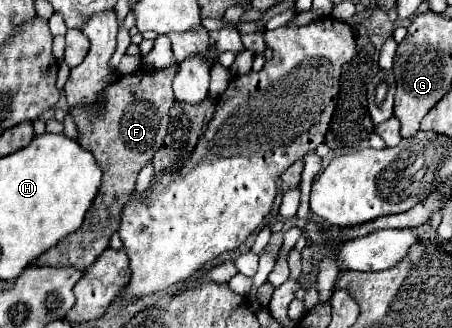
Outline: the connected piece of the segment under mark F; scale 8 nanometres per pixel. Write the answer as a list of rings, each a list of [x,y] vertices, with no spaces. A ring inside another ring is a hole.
[[[177,64],[161,70],[135,70],[133,74],[117,78],[117,82],[107,88],[103,116],[87,114],[81,108],[69,110],[79,128],[79,144],[93,152],[103,168],[103,184],[81,228],[65,236],[57,246],[49,248],[41,258],[37,258],[35,266],[73,266],[85,270],[99,258],[101,252],[109,248],[109,238],[119,230],[125,200],[129,200],[129,194],[135,192],[139,170],[153,160],[153,154],[161,148],[161,142],[167,134],[169,110],[175,102],[171,88],[175,74]]]

